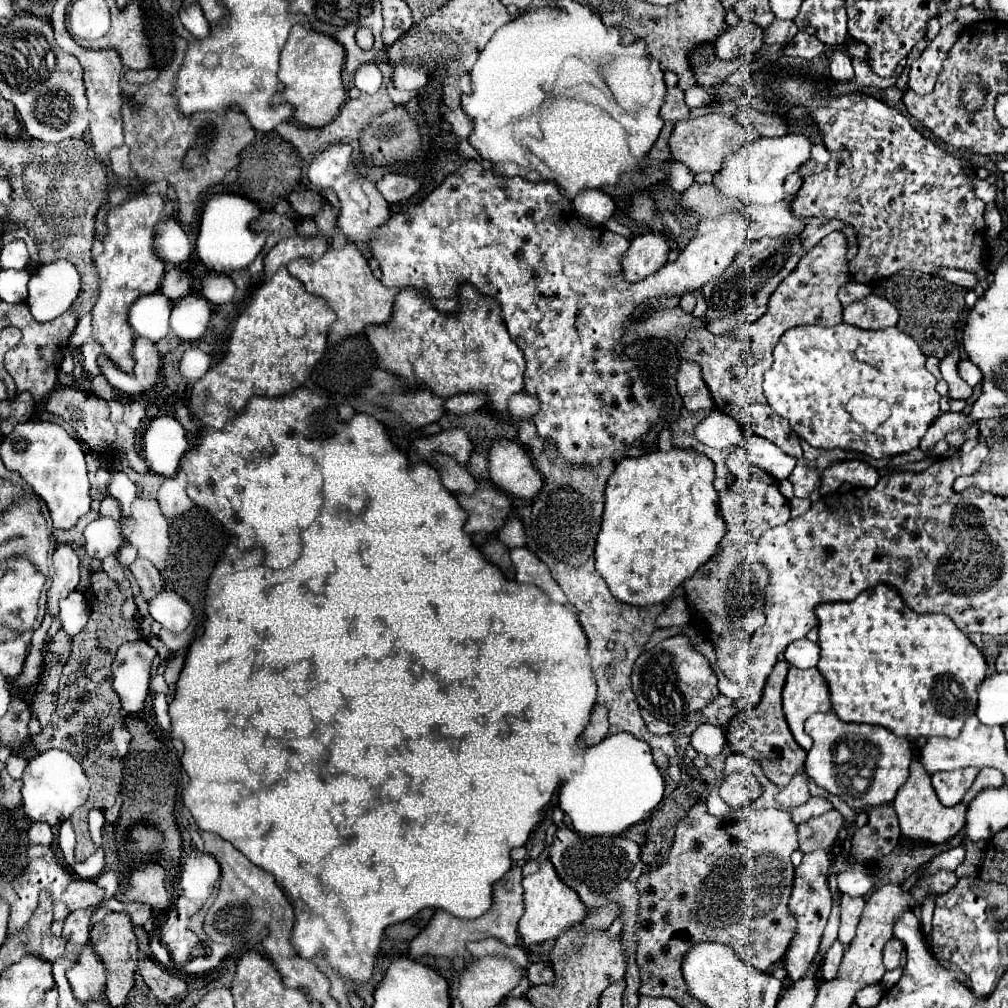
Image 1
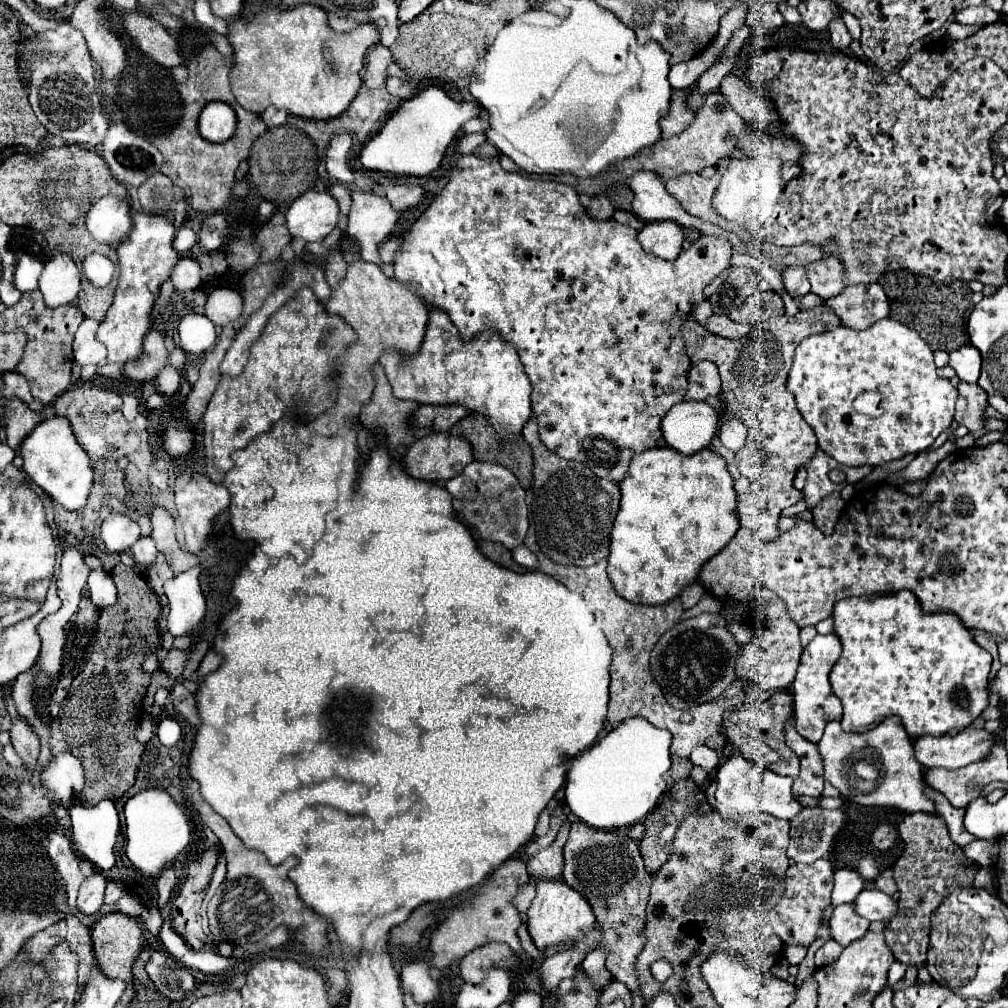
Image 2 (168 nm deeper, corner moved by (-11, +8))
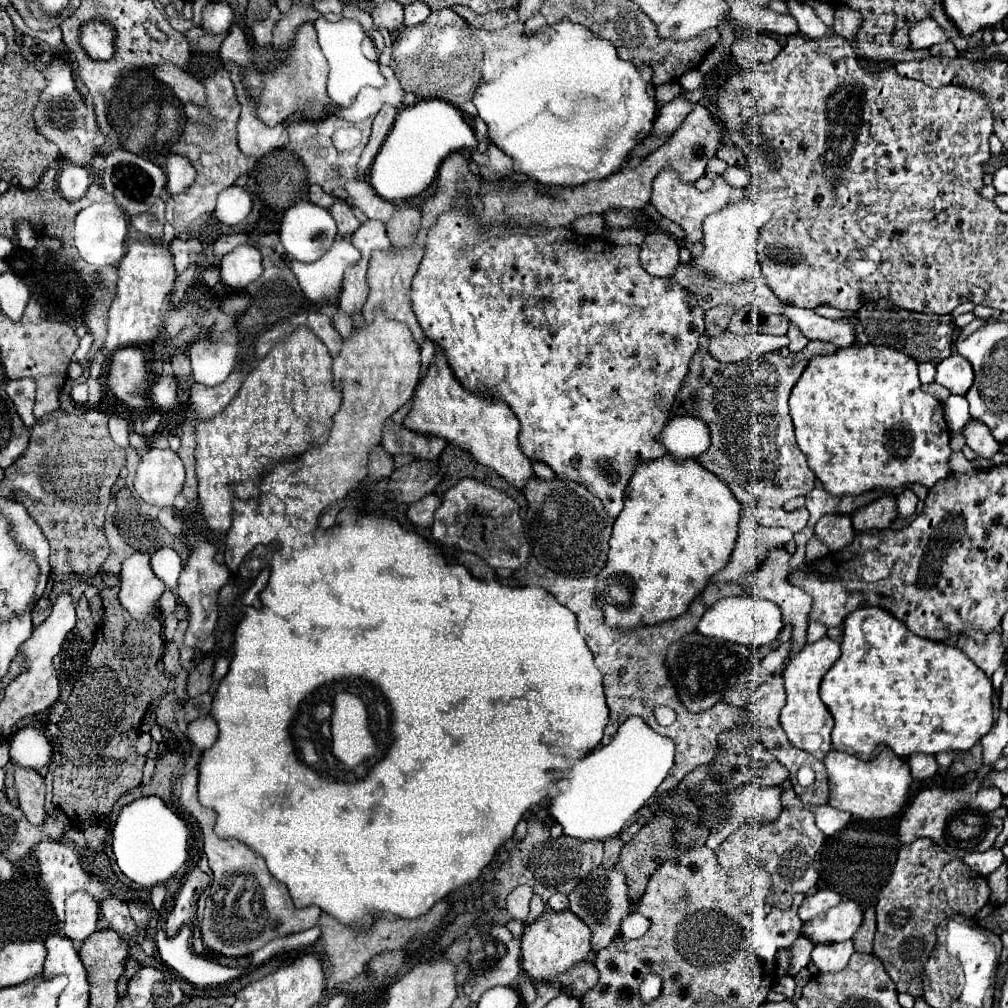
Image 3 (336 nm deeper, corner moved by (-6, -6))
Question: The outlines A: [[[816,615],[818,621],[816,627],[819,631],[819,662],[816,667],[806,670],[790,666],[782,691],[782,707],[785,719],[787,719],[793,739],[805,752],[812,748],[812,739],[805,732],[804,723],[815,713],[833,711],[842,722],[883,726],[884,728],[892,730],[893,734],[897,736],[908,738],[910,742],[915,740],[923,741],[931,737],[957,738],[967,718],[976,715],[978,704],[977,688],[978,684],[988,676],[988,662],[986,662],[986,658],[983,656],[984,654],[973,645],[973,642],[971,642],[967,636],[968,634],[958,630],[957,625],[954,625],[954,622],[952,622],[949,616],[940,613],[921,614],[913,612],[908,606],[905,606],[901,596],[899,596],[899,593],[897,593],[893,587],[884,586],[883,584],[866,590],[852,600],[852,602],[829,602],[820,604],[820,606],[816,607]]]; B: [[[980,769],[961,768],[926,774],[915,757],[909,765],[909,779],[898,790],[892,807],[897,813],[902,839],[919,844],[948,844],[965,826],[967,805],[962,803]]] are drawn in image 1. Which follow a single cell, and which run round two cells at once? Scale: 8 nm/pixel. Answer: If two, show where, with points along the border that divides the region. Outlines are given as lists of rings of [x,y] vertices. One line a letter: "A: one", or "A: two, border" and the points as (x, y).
A: two, border (815, 667), (827, 682), (832, 710)
B: two, border (932, 775), (930, 780), (934, 792), (946, 806), (961, 803)

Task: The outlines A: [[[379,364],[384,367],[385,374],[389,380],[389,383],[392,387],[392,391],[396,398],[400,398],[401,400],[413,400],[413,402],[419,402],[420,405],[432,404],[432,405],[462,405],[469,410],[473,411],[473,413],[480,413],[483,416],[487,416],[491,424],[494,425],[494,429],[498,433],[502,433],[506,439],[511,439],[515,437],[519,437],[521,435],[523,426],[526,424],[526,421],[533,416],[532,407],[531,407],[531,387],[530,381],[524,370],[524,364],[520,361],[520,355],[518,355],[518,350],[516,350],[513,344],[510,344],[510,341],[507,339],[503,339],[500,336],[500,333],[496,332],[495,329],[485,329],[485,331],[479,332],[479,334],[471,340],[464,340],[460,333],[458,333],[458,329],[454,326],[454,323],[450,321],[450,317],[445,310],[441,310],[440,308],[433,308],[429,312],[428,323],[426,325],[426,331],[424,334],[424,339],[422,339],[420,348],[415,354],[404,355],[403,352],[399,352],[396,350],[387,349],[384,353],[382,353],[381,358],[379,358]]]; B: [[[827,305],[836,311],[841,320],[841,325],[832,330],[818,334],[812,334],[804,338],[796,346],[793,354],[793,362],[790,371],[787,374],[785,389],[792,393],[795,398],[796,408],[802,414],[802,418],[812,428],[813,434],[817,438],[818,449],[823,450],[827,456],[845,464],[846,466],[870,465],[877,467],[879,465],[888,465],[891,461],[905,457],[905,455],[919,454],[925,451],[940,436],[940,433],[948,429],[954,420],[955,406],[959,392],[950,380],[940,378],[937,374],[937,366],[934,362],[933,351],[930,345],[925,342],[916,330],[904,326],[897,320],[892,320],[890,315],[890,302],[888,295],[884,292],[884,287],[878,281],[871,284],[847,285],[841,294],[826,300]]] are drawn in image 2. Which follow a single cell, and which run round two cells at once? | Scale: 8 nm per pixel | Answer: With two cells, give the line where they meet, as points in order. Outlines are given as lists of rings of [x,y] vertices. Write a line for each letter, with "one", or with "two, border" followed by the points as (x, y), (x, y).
A: one
B: two, border (888, 317), (881, 317), (864, 329), (853, 329), (843, 324), (841, 325)

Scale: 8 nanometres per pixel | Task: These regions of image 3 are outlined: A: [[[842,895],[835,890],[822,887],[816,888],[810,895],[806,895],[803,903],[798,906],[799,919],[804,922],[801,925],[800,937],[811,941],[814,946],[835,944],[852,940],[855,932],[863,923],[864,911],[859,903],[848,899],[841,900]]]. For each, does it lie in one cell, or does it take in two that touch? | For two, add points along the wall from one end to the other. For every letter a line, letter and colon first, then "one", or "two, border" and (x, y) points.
A: two, border (842, 901), (823, 912), (804, 922)

